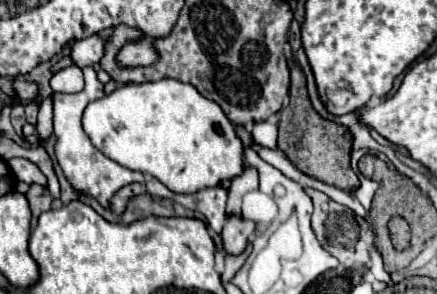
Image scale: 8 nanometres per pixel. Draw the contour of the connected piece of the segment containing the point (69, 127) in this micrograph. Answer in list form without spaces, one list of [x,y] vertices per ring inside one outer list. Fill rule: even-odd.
[[[84,68],[84,80],[86,86],[82,92],[78,94],[52,94],[52,104],[54,104],[54,154],[56,160],[66,176],[66,180],[70,182],[70,186],[78,192],[78,194],[88,194],[94,200],[98,200],[100,206],[104,206],[106,210],[110,208],[110,198],[124,186],[132,184],[132,182],[144,182],[144,174],[142,172],[134,172],[128,170],[120,164],[116,164],[114,160],[106,158],[102,152],[98,152],[94,148],[94,144],[90,142],[90,138],[86,136],[86,132],[82,130],[82,112],[86,108],[88,102],[98,100],[104,96],[104,86],[98,82],[96,72],[92,68]]]

